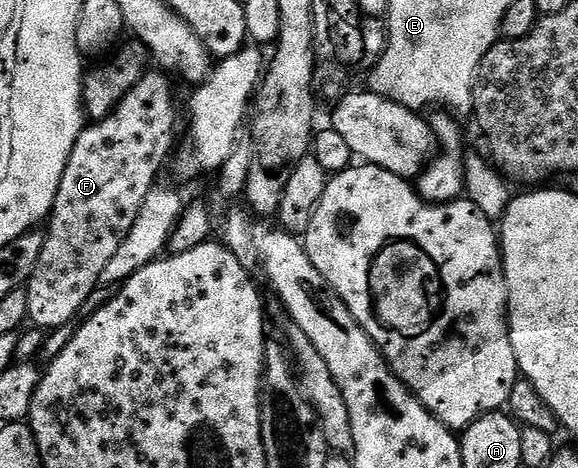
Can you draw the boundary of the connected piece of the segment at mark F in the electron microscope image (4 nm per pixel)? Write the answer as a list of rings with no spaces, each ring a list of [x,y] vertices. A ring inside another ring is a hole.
[[[148,70],[111,114],[84,126],[73,145],[73,153],[69,153],[53,209],[45,223],[41,257],[37,257],[37,269],[33,269],[25,288],[29,297],[27,318],[44,332],[51,333],[80,318],[79,310],[90,301],[95,290],[100,290],[105,265],[121,249],[121,241],[129,237],[129,229],[133,229],[145,197],[160,182],[159,170],[166,165],[175,147],[175,122],[179,119],[175,112],[175,91],[166,77],[162,70]]]

